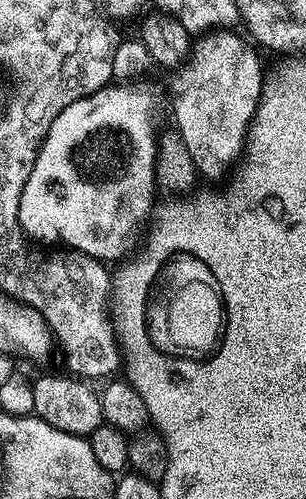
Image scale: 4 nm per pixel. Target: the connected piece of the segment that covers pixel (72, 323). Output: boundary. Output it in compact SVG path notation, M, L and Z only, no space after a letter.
M76 252L76 260L68 260L68 292L64 292L68 300L56 300L56 304L48 304L48 316L52 316L51 324L56 324L56 331L52 336L60 332L60 335L54 338L55 343L58 345L64 340L60 346L62 352L72 352L72 364L67 367L67 371L89 382L96 382L99 376L108 378L119 373L116 371L120 368L120 360L122 364L122 344L118 339L118 328L114 323L113 313L110 311L110 305L114 300L114 276L111 271L108 273L104 268L107 267L93 256Z

